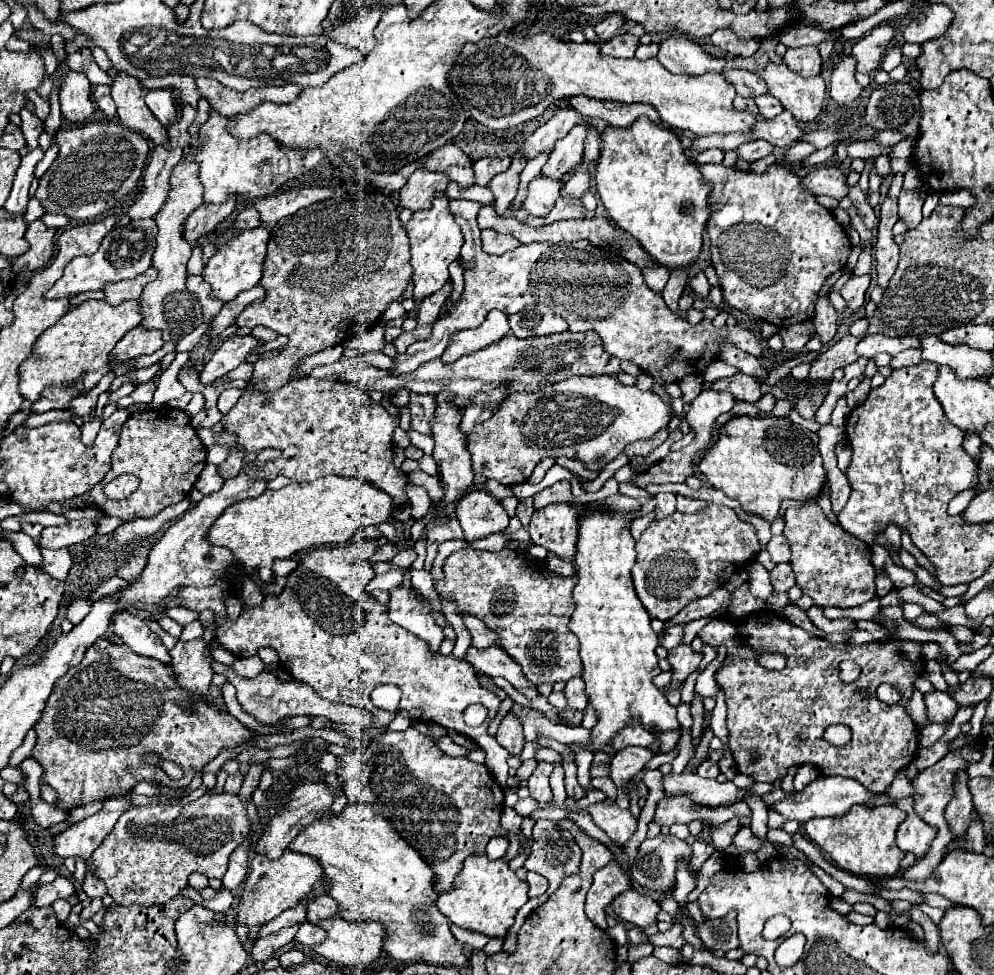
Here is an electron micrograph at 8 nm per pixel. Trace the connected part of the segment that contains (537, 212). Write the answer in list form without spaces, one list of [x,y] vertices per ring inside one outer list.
[[[536,177],[530,181],[528,191],[530,193],[524,201],[524,211],[534,217],[546,217],[560,195],[560,183],[546,177]]]

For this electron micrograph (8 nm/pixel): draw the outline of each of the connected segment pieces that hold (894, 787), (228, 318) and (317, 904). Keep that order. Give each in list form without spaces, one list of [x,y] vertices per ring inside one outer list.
[[[900,775],[900,777],[896,777],[896,779],[892,781],[892,785],[888,787],[888,791],[886,791],[884,795],[892,797],[892,799],[896,799],[896,801],[902,799],[902,797],[912,797],[912,795],[914,795],[912,781],[906,779],[906,775]]]
[[[258,285],[258,287],[252,287],[250,291],[242,291],[242,295],[236,295],[232,301],[224,303],[224,307],[220,309],[220,313],[218,313],[218,315],[212,319],[212,323],[210,323],[208,343],[214,341],[228,325],[232,325],[234,319],[236,319],[236,315],[238,315],[248,303],[252,303],[254,299],[262,299],[262,295],[264,295],[264,291],[262,291],[262,287]]]
[[[318,895],[306,903],[306,911],[308,911],[308,921],[316,923],[318,919],[338,917],[338,903],[334,903],[330,895]]]

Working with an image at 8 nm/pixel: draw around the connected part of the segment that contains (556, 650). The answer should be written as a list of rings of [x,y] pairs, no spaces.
[[[460,549],[452,553],[444,563],[444,579],[436,583],[436,591],[444,595],[452,595],[458,611],[470,611],[486,623],[486,627],[496,635],[496,645],[504,649],[520,667],[522,675],[534,685],[542,683],[566,683],[578,675],[582,675],[582,661],[578,657],[578,637],[568,629],[570,615],[574,611],[572,589],[576,577],[562,577],[552,573],[544,561],[530,557],[528,553],[516,551],[476,551],[476,549]]]

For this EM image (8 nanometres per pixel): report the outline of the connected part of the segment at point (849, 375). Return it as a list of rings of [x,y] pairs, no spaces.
[[[860,357],[856,363],[852,363],[852,365],[848,365],[848,367],[844,367],[844,381],[850,381],[850,379],[854,379],[854,377],[858,377],[858,379],[862,379],[862,375],[864,375],[864,367],[866,367],[866,363],[868,363],[868,359],[864,357]]]

